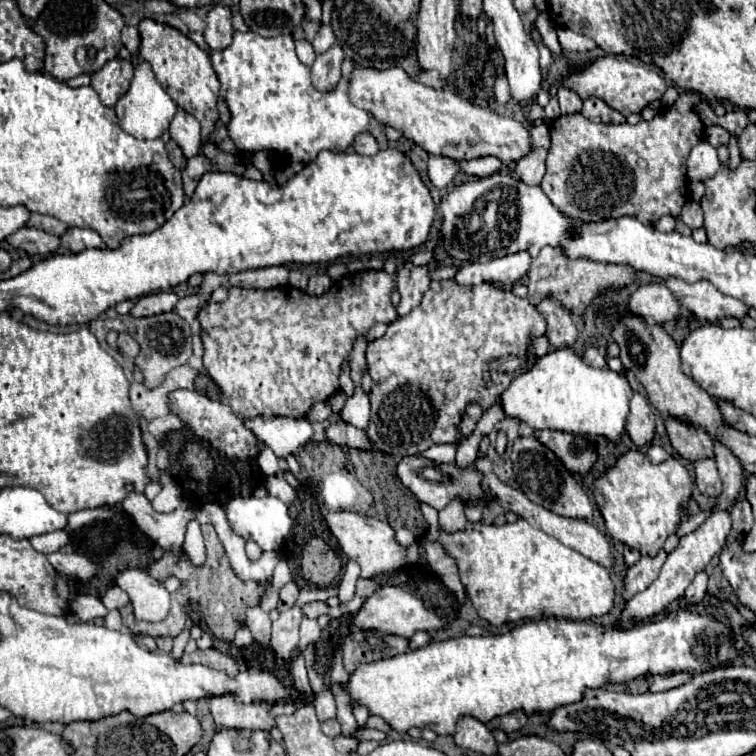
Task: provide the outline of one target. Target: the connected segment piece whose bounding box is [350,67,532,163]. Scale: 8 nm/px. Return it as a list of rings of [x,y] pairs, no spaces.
[[[356,67],[356,77],[352,77],[350,85],[350,97],[354,105],[360,105],[360,109],[372,113],[380,123],[402,131],[430,155],[442,155],[450,159],[480,159],[492,155],[502,163],[514,163],[532,153],[530,131],[520,121],[498,115],[492,109],[472,105],[456,97],[450,87],[436,91],[416,83],[398,67],[386,71]]]

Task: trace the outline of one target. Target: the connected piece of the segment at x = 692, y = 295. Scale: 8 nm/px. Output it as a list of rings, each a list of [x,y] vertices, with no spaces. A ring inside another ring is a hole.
[[[668,277],[665,285],[672,289],[672,293],[676,293],[676,297],[680,297],[682,307],[692,311],[700,323],[718,323],[726,317],[742,319],[748,315],[748,305],[720,293],[710,281],[698,281],[690,285],[676,277]]]

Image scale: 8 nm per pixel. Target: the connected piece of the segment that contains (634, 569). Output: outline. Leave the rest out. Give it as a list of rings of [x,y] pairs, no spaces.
[[[660,549],[656,557],[642,557],[636,565],[628,567],[624,579],[624,599],[630,599],[636,593],[644,591],[658,577],[658,571],[664,561],[666,561],[666,551]]]

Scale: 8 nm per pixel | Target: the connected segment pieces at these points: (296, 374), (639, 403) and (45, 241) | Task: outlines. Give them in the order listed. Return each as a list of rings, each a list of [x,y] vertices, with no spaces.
[[[384,269],[350,273],[320,297],[312,297],[292,285],[264,291],[230,287],[226,301],[206,303],[198,313],[204,341],[204,367],[228,397],[232,411],[244,419],[306,417],[314,403],[328,401],[340,391],[340,369],[348,361],[354,341],[366,335],[376,323],[392,323],[398,319],[398,311],[390,301],[392,291],[394,281]]]
[[[634,393],[630,401],[630,417],[626,425],[626,433],[630,435],[632,443],[638,447],[644,447],[654,437],[654,413],[650,409],[648,397]]]
[[[24,227],[20,229],[20,233],[14,233],[12,237],[8,237],[8,243],[14,245],[16,249],[26,251],[28,255],[48,257],[60,247],[60,237],[34,227]]]

